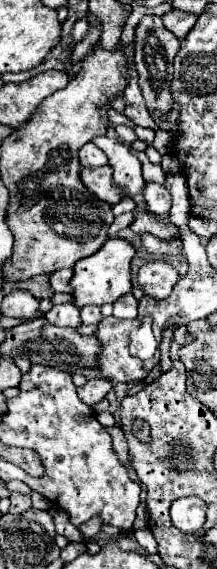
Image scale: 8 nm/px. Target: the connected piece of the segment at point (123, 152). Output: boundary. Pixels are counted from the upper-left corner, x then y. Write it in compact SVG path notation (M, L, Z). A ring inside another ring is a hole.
M106 135L94 137L92 143L108 155L108 163L114 169L114 183L122 189L124 197L134 199L136 195L140 195L146 181L142 177L142 165L130 153L130 149L122 141L110 139Z

